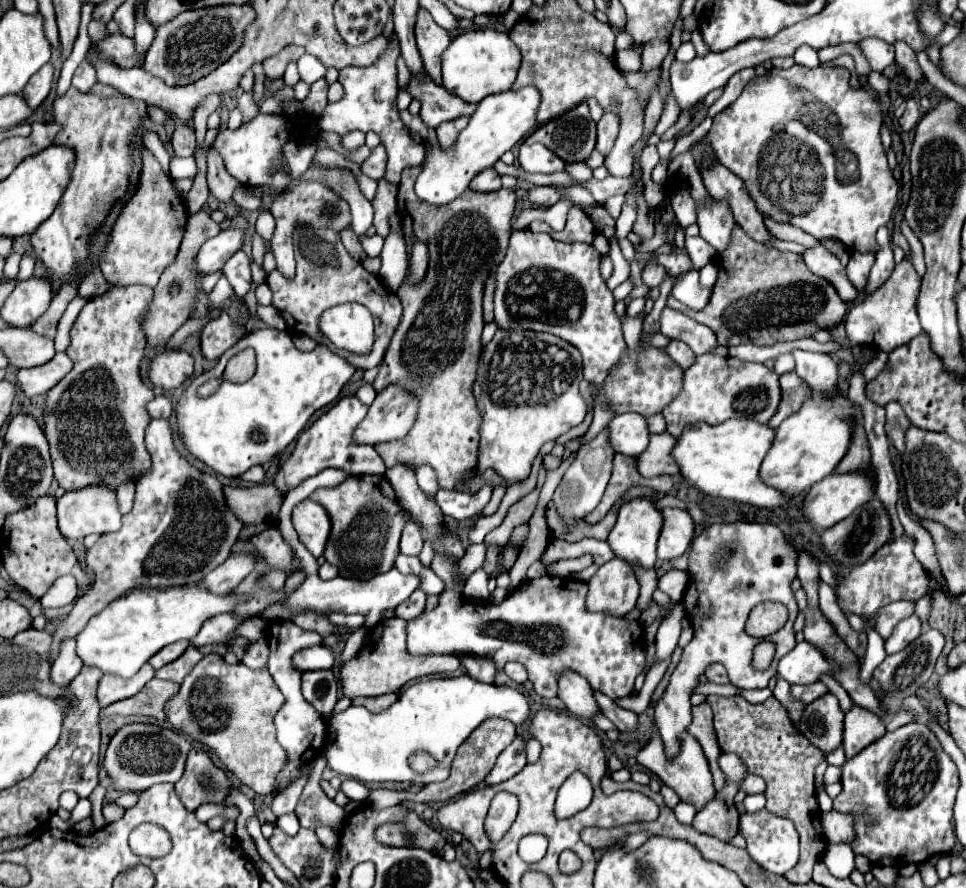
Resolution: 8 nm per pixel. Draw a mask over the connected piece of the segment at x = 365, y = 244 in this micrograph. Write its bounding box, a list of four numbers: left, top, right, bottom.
[360,234,384,256]

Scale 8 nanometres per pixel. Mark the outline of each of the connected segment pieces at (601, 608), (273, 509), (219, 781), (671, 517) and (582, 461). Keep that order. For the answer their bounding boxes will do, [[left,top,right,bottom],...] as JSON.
[[586,558,640,616],[224,484,284,526],[176,748,234,812],[658,508,694,560],[554,426,616,522]]

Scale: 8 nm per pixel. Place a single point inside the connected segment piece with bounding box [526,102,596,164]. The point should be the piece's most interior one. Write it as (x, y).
(572, 135)

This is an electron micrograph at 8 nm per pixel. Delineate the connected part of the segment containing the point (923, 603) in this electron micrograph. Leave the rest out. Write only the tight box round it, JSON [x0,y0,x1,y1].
[916,592,932,628]

